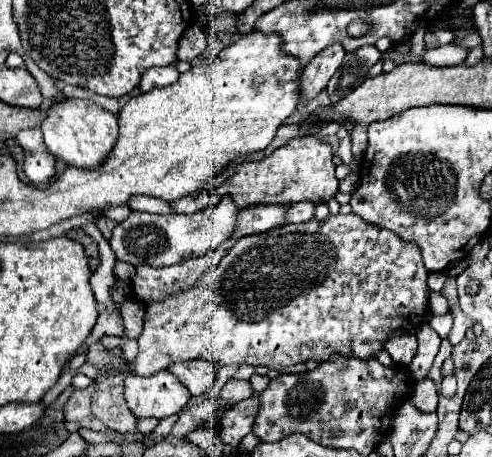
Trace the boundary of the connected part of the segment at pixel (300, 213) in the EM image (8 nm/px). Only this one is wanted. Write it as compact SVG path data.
M301 201L291 205L291 209L287 211L287 221L289 223L303 223L303 221L311 221L313 213L315 213L315 205L313 201Z

